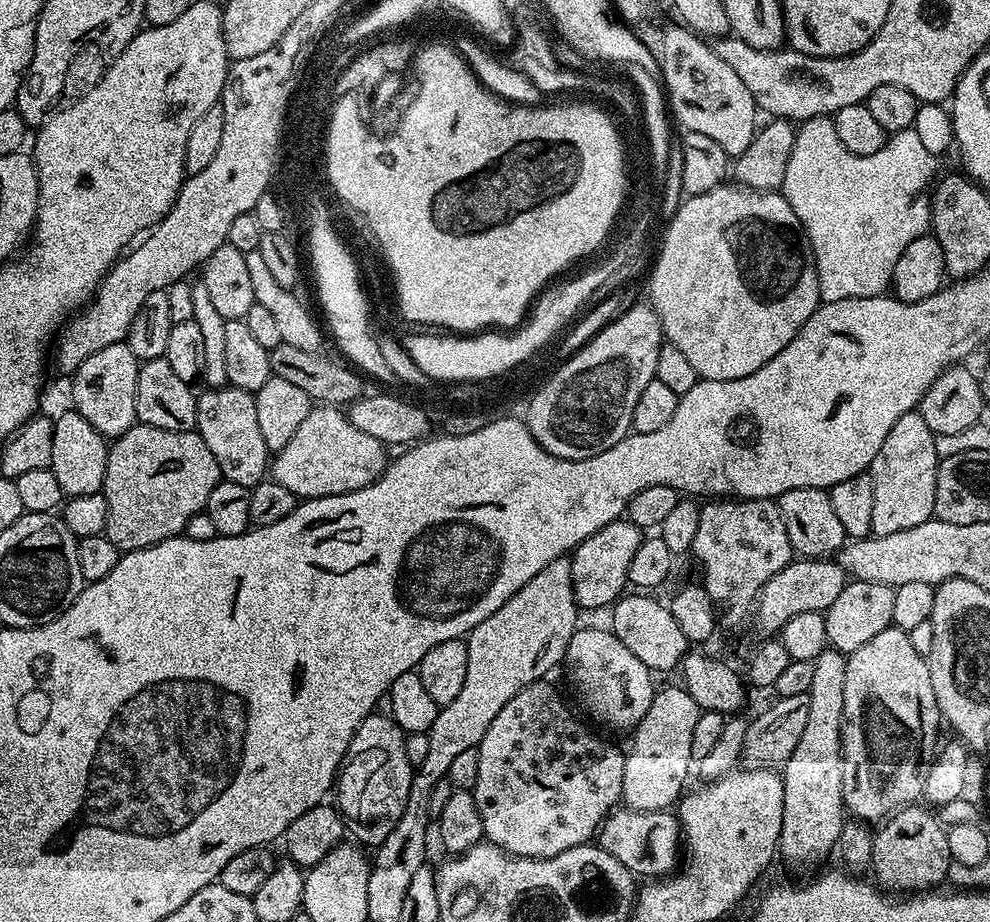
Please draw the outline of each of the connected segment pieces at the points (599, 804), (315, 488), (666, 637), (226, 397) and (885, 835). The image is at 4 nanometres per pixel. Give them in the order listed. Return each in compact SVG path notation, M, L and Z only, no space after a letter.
M547 679L526 686L490 722L478 754L478 782L470 791L482 818L484 840L513 856L549 860L562 850L589 843L599 833L605 817L621 803L625 753L608 740L595 736L576 721L560 692Z
M316 406L310 414L306 414L302 426L298 426L298 431L294 433L294 438L290 438L284 449L275 453L270 464L270 476L282 486L286 486L297 498L313 500L319 496L346 494L370 486L383 474L390 463L390 456L384 452L387 452L386 445L378 438L370 438L370 434L358 430L358 426L354 426L339 407Z
M652 594L621 595L615 604L611 605L612 624L611 632L630 649L638 658L642 658L642 666L650 670L656 668L679 669L681 660L690 651L690 642L686 634L678 626L674 614L670 614L667 603L655 600Z
M231 386L204 392L196 401L195 429L218 462L221 477L251 490L267 477L270 464L270 453L259 429L255 395Z
M915 804L901 808L873 835L870 870L875 883L889 893L914 894L935 889L953 865L945 827L927 807L920 807Z

